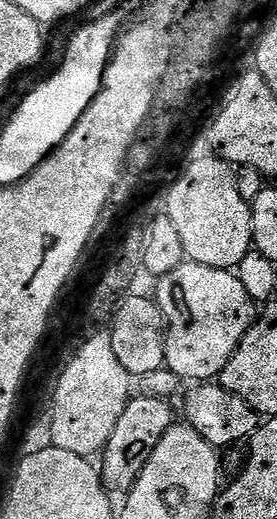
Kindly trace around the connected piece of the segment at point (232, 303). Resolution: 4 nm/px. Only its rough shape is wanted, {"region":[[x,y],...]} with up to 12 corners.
{"region":[[185,262],[154,293],[167,371],[212,382],[258,308],[235,271]]}

